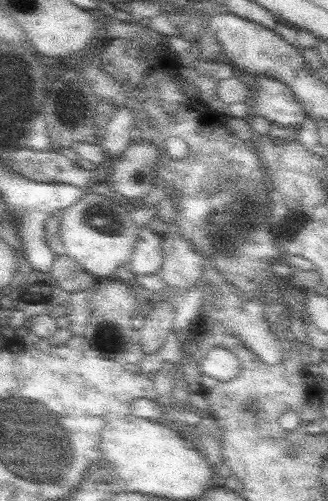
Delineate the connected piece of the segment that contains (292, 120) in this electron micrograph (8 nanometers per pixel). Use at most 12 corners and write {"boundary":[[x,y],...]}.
{"boundary":[[256,78],[251,116],[301,130],[306,112],[287,84]]}

